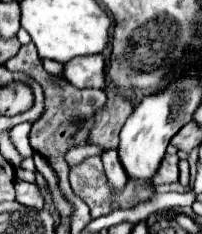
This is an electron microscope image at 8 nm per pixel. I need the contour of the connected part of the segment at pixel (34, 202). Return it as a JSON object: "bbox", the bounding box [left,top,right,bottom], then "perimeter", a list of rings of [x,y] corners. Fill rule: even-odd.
{"bbox":[16,182,44,210],"perimeter":[[[16,182],[16,200],[24,206],[40,210],[44,206],[44,196],[36,182]]]}

